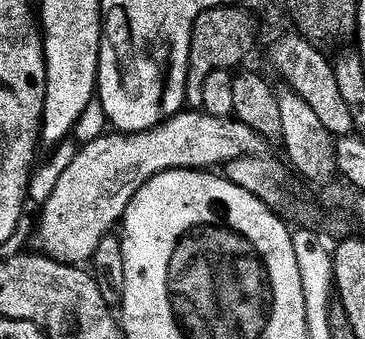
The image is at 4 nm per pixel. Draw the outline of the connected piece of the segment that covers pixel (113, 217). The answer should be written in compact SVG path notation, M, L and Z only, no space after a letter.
M185 109L154 129L140 131L136 135L105 133L77 150L69 167L59 178L52 195L39 208L40 228L36 231L36 243L40 247L37 248L49 259L56 259L60 263L87 264L98 249L98 243L123 220L126 209L138 189L142 189L142 185L146 185L154 177L167 171L214 169L218 163L227 165L230 161L245 159L251 155L264 157L269 154L268 147L269 140L254 133L254 129L238 122L235 117L207 115L202 109Z

